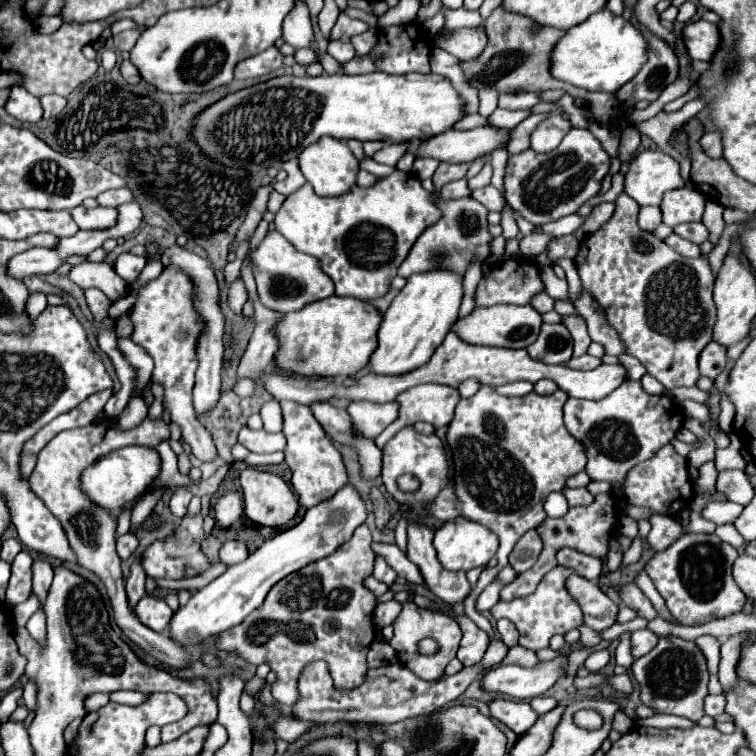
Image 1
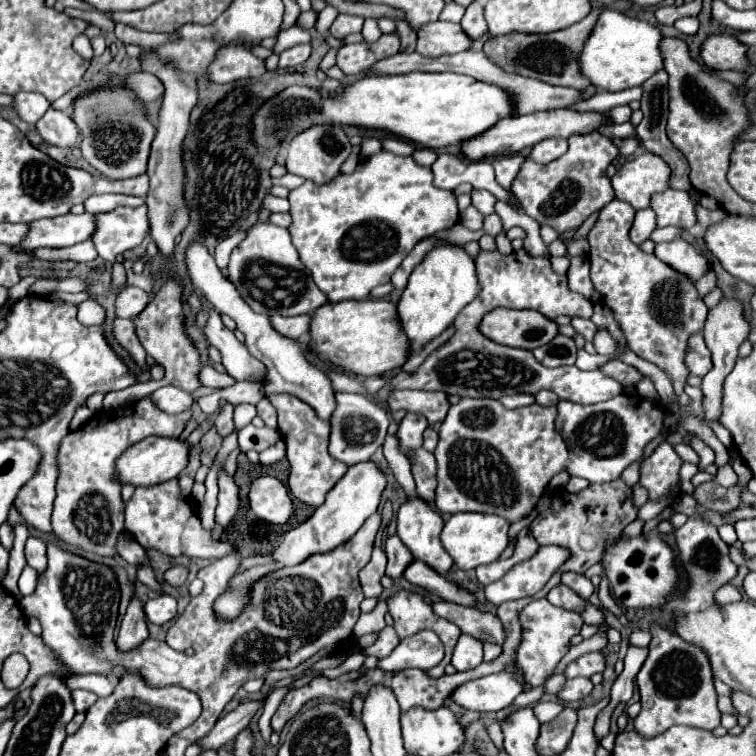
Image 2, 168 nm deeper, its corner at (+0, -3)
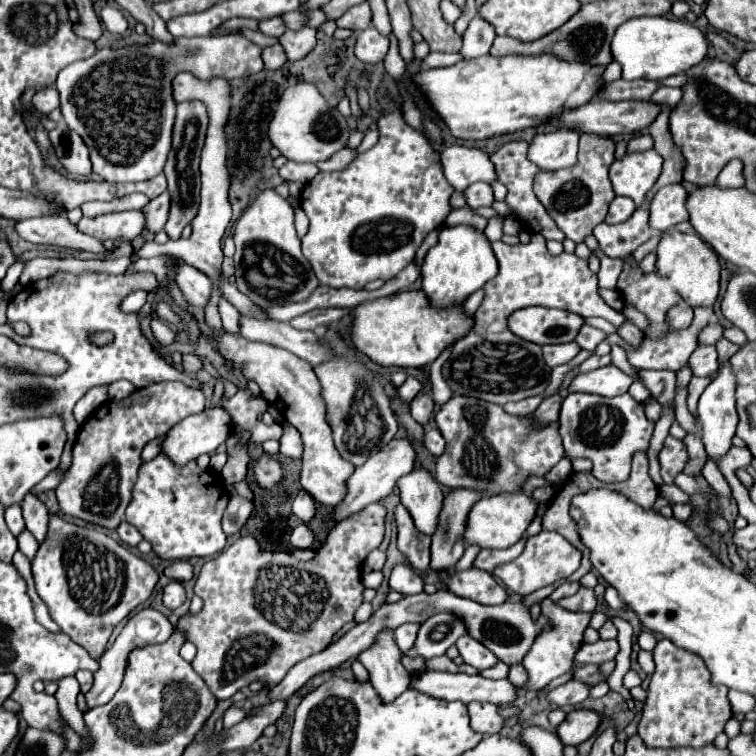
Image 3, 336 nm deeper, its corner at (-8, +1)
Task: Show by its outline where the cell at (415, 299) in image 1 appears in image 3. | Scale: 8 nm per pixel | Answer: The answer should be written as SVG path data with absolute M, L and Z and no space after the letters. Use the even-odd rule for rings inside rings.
M442 225L438 243L430 247L422 265L422 291L426 291L434 307L450 307L468 299L476 289L482 289L496 273L498 261L484 231L470 225Z

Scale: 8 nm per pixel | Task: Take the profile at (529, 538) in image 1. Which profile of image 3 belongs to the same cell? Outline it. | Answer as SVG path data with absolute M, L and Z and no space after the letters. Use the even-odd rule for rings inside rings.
M520 539L516 545L508 547L508 549L482 549L474 561L474 567L492 573L494 567L502 565L502 563L510 563L512 559L516 559L520 553L524 551L524 539Z

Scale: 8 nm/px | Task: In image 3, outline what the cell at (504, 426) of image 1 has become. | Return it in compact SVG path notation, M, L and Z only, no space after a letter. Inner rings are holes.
M452 395L434 421L446 439L446 451L436 459L436 481L448 489L466 487L486 495L514 491L530 475L544 477L564 455L558 425L536 429L532 417L508 415L500 405L480 399Z

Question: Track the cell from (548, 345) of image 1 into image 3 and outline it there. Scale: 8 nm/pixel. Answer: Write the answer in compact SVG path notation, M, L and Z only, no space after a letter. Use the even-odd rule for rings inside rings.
M572 341L572 343L564 343L564 345L544 345L544 361L548 367L556 367L556 365L564 365L568 361L572 361L576 357L576 353L580 351L580 347Z

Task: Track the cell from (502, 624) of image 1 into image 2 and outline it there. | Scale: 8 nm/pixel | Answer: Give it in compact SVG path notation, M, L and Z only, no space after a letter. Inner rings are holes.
M516 665L514 671L500 671L464 683L452 693L452 701L474 711L500 711L514 703L514 699L524 693L526 679L522 669Z

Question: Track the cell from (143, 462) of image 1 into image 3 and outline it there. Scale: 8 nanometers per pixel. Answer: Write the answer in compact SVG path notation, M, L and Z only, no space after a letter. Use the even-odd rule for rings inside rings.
M208 407L204 413L186 417L174 425L164 443L164 453L176 463L184 465L198 459L202 453L214 453L232 433L232 417L224 407Z

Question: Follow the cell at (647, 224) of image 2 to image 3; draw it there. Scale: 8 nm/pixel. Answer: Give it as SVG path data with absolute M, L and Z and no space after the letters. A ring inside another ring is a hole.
M638 207L628 221L618 225L600 223L594 229L594 237L600 243L600 251L608 257L624 257L636 251L642 243L652 237L652 229L648 223L648 209Z

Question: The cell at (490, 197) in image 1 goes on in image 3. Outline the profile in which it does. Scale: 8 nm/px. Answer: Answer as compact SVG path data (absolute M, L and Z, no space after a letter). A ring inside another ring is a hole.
M472 183L468 189L464 189L464 197L468 207L478 209L478 207L490 207L494 203L492 187L488 183Z

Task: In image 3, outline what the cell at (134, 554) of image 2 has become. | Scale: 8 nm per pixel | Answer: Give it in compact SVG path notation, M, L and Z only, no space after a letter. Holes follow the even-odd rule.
M122 521L122 523L120 523L120 527L118 527L116 531L118 531L120 539L122 539L126 545L130 545L130 547L136 547L136 545L142 541L140 531L138 531L136 527L132 527L128 521Z

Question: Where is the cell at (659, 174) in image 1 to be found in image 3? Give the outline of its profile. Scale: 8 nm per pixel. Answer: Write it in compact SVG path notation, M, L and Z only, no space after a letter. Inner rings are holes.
M654 149L642 153L626 153L622 159L612 163L610 181L616 195L630 197L640 207L646 193L656 183L660 171L662 157Z

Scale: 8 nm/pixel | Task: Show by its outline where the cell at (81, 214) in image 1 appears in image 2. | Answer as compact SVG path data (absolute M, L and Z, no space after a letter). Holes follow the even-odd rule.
M146 205L142 207L116 207L114 211L96 215L96 231L92 233L92 243L98 255L112 263L116 255L134 249L142 243L148 233Z

